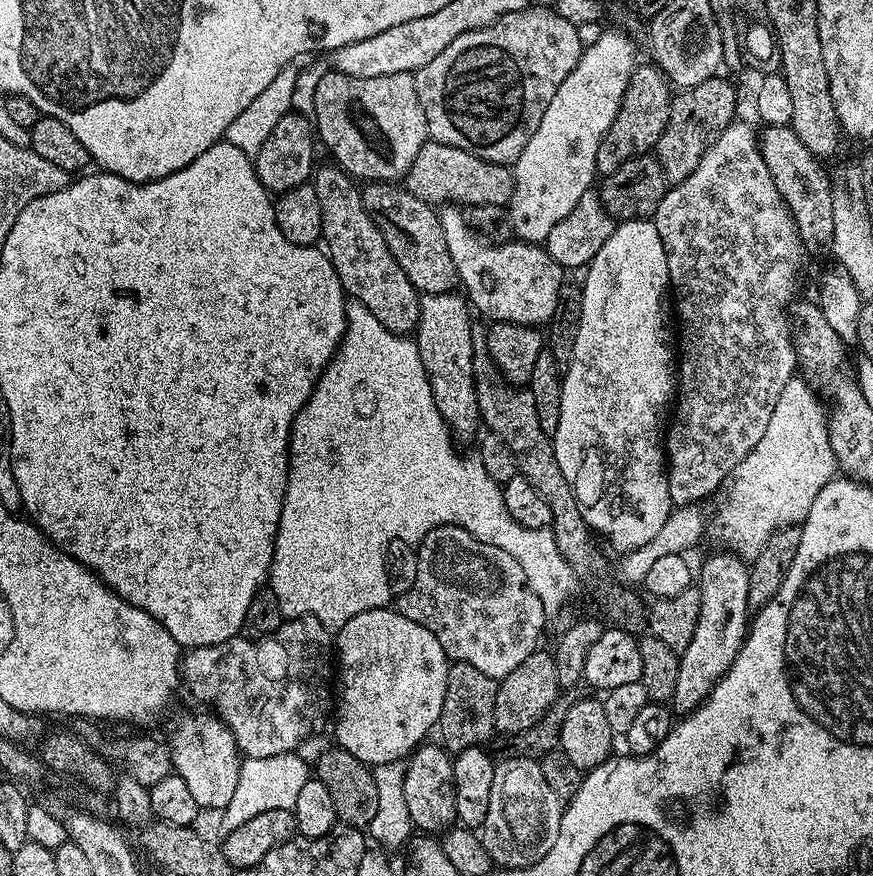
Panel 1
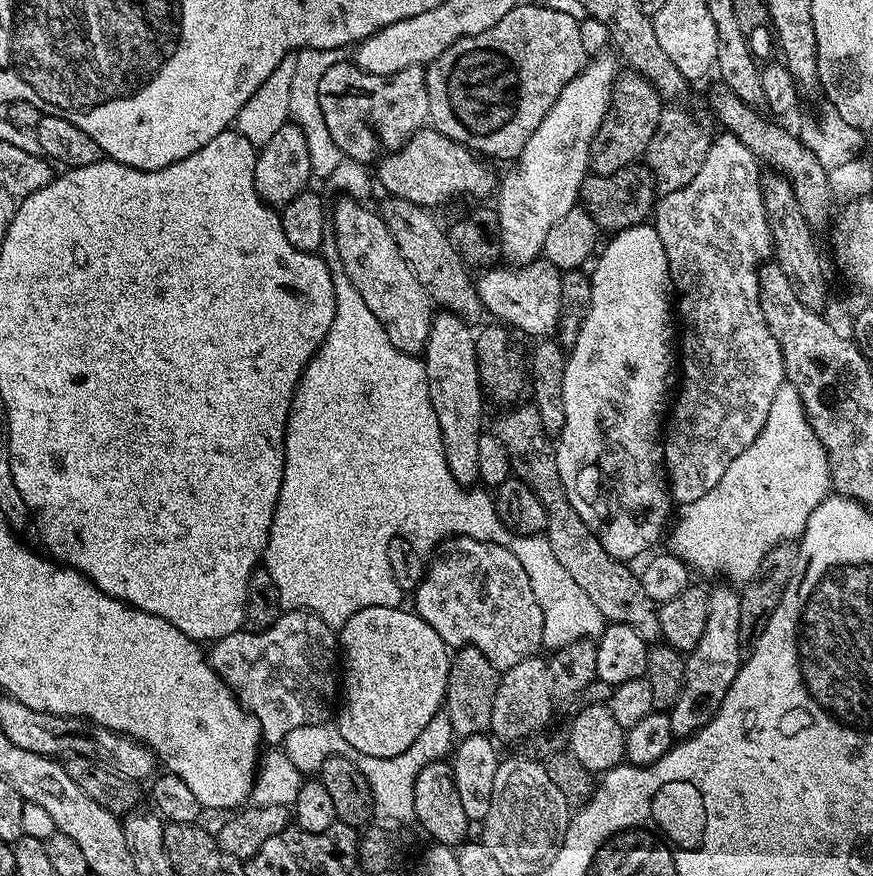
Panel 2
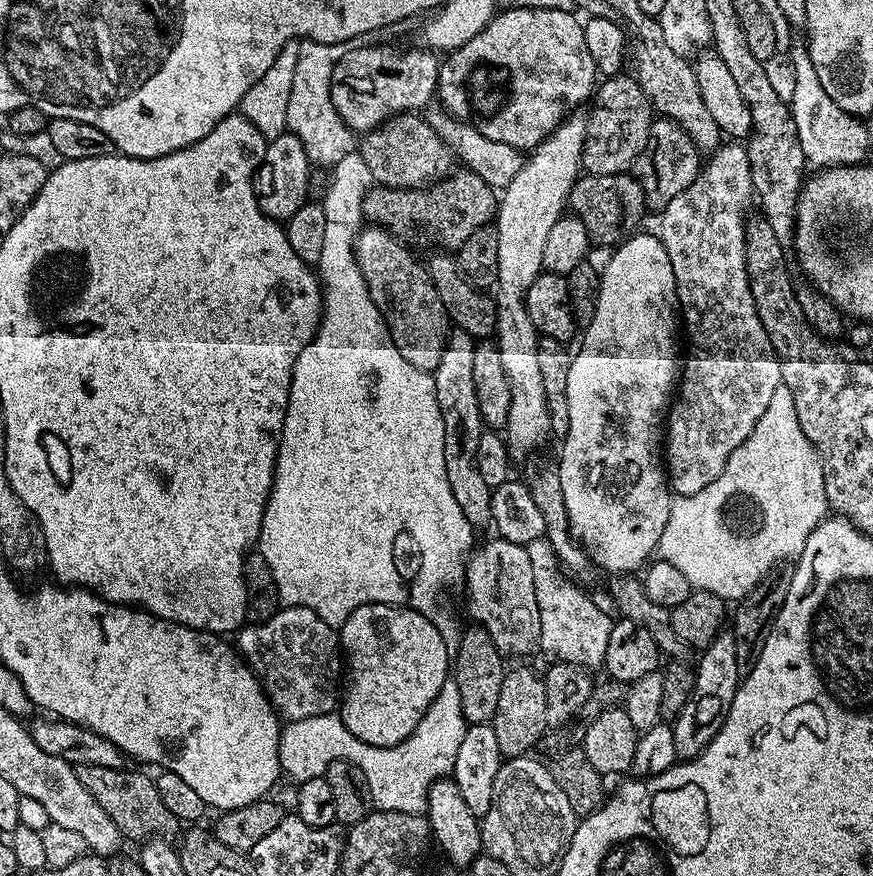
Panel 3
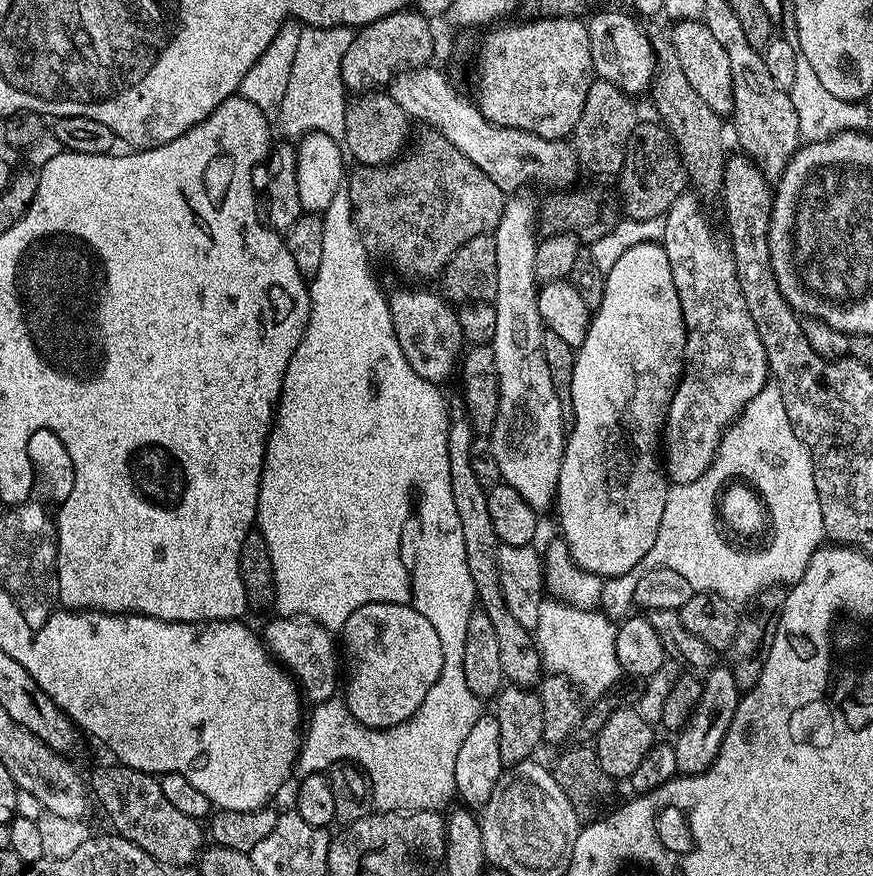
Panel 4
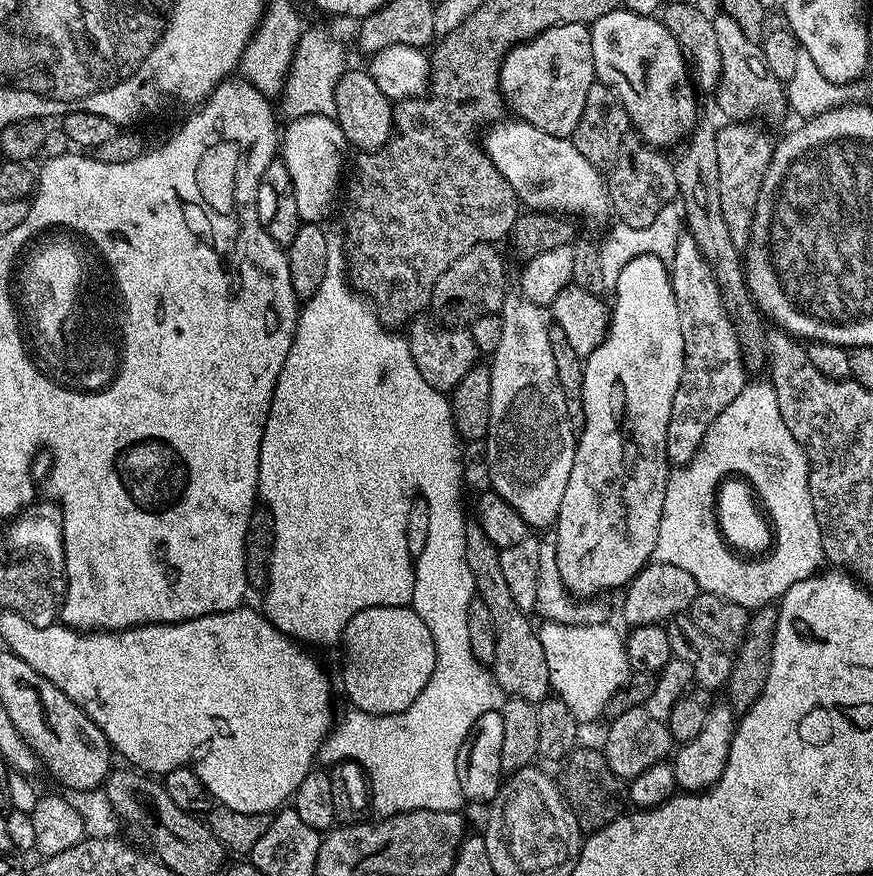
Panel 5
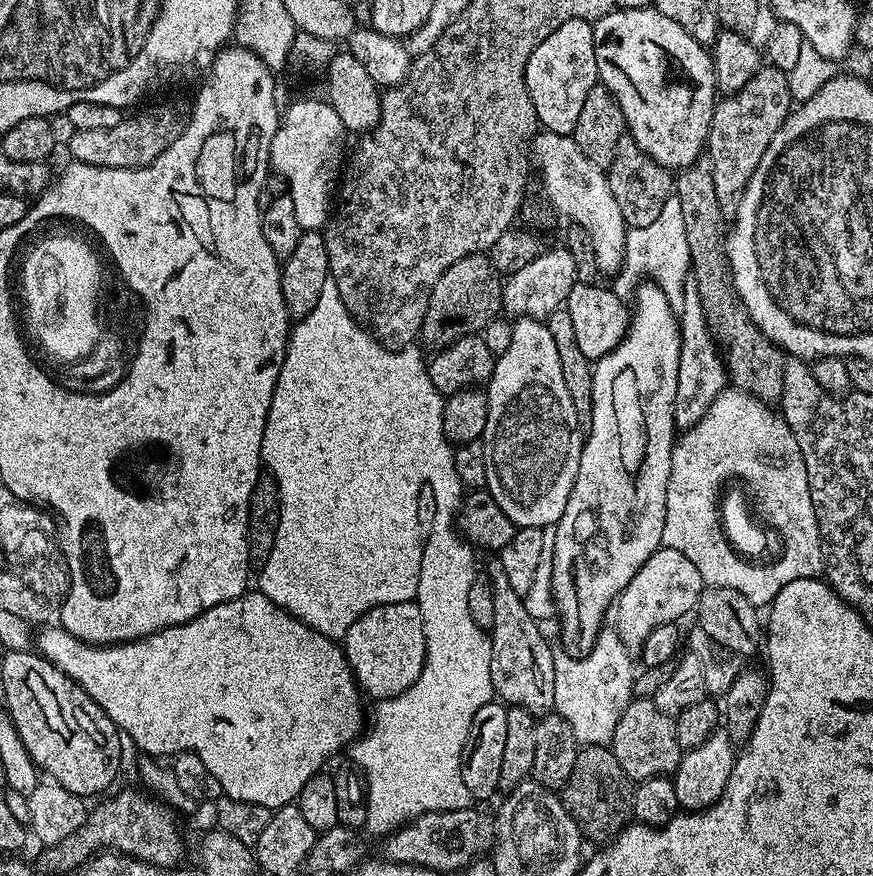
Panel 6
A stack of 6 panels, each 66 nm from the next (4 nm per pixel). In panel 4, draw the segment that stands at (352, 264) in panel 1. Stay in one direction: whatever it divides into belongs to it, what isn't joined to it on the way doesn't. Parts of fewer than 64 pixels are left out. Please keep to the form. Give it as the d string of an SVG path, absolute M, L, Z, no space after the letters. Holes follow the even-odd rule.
M416 287L420 288L404 288L401 292L390 296L388 312L392 315L392 325L394 334L398 338L398 346L406 362L410 362L414 374L422 374L422 378L440 386L452 371L454 373L457 371L458 361L466 344L464 331L460 325L457 309L446 302L443 295L435 296L434 293L424 289L427 287Z

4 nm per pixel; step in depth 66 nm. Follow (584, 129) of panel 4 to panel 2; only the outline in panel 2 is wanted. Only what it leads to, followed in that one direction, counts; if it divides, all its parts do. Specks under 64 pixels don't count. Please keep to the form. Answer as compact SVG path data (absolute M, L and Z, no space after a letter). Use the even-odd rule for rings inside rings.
M631 70L617 71L608 112L590 146L591 171L608 175L628 165L635 165L647 153L650 138L654 138L654 130L658 130L661 107L662 97L647 78Z

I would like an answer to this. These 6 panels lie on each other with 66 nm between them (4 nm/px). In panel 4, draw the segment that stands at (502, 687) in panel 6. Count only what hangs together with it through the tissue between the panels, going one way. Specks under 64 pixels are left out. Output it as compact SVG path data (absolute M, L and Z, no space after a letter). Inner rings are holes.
M463 407L451 409L448 425L448 479L454 494L454 510L458 510L458 522L462 522L462 538L466 542L466 566L470 566L470 578L474 578L476 598L481 609L488 612L495 630L498 647L501 651L501 670L503 679L516 686L536 686L542 679L540 651L536 648L533 633L510 614L504 604L504 595L500 589L500 571L498 554L502 547L500 539L494 534L494 525L490 522L488 489L474 478L474 469L470 467L470 450L474 433L472 424Z

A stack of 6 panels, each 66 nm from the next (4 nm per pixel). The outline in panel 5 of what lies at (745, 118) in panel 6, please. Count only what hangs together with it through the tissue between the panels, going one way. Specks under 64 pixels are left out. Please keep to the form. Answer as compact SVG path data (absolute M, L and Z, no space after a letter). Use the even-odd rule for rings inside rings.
M728 122L717 131L718 142L718 198L722 198L722 218L726 218L726 230L734 238L734 246L744 250L752 234L752 219L756 213L758 194L762 190L762 178L770 166L773 145L755 128L752 122Z

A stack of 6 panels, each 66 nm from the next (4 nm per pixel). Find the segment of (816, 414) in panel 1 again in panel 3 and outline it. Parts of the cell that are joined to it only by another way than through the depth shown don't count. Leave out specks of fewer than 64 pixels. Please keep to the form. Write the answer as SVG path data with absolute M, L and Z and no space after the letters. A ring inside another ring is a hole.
M781 383L778 390L774 390L774 395L770 397L770 406L766 406L766 412L762 414L762 418L758 418L758 422L750 436L746 438L746 442L742 442L742 446L738 446L738 450L734 450L734 454L730 454L722 474L718 474L718 478L714 478L714 482L710 482L710 486L706 486L706 490L698 490L698 494L676 496L673 499L670 506L670 518L666 521L666 530L662 530L662 538L658 542L655 555L659 559L670 562L670 566L677 568L691 582L693 589L709 592L726 602L739 602L746 594L750 594L750 590L754 590L754 586L758 586L758 582L767 572L785 562L795 561L799 557L800 551L806 546L806 538L810 538L812 531L820 525L821 520L829 515L829 512L826 486L824 485L824 464L820 460L820 455L814 450L810 438L806 438L806 434L802 434L802 426L798 426L798 416L794 414L794 398L788 387ZM735 496L745 496L756 507L756 521L748 520L745 524L731 524L728 521L728 503Z

